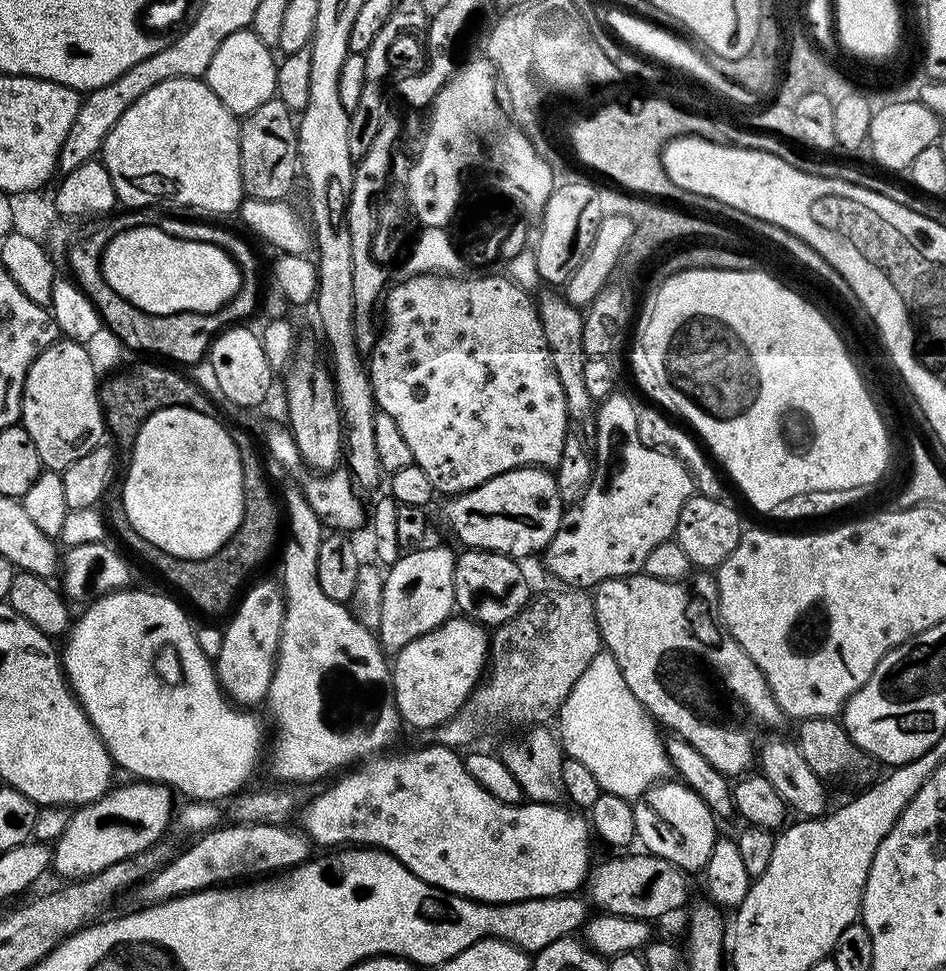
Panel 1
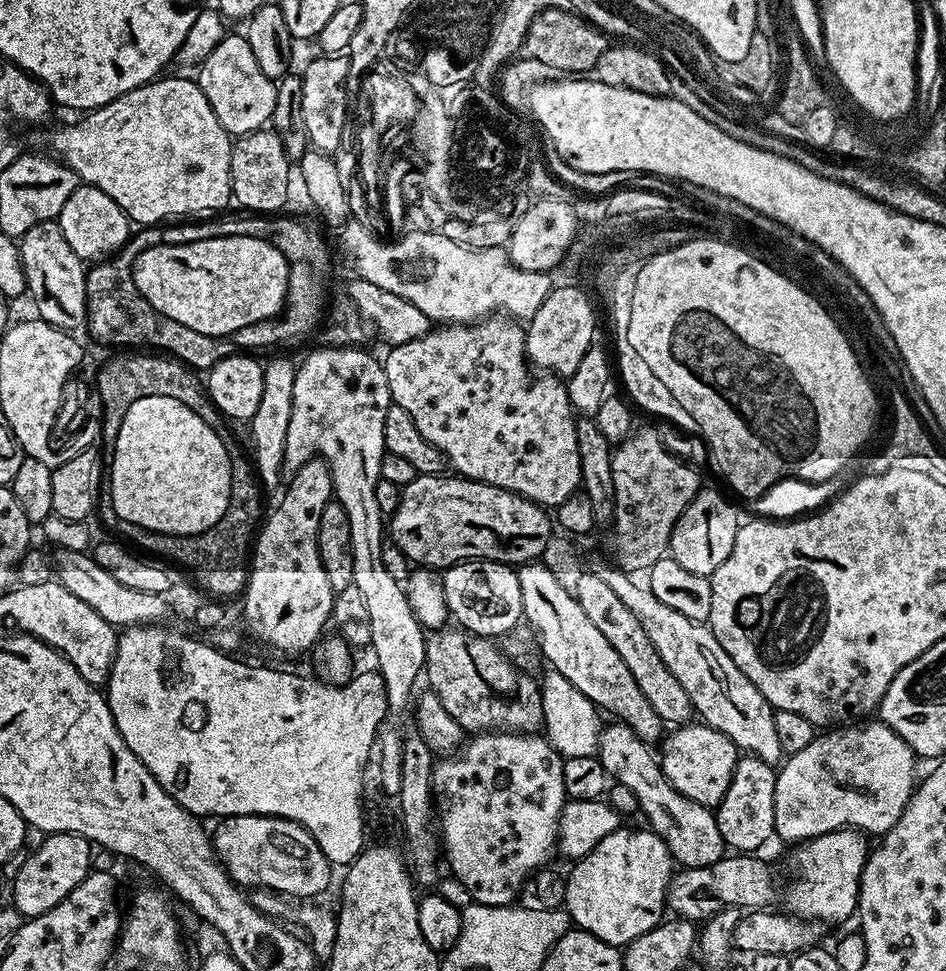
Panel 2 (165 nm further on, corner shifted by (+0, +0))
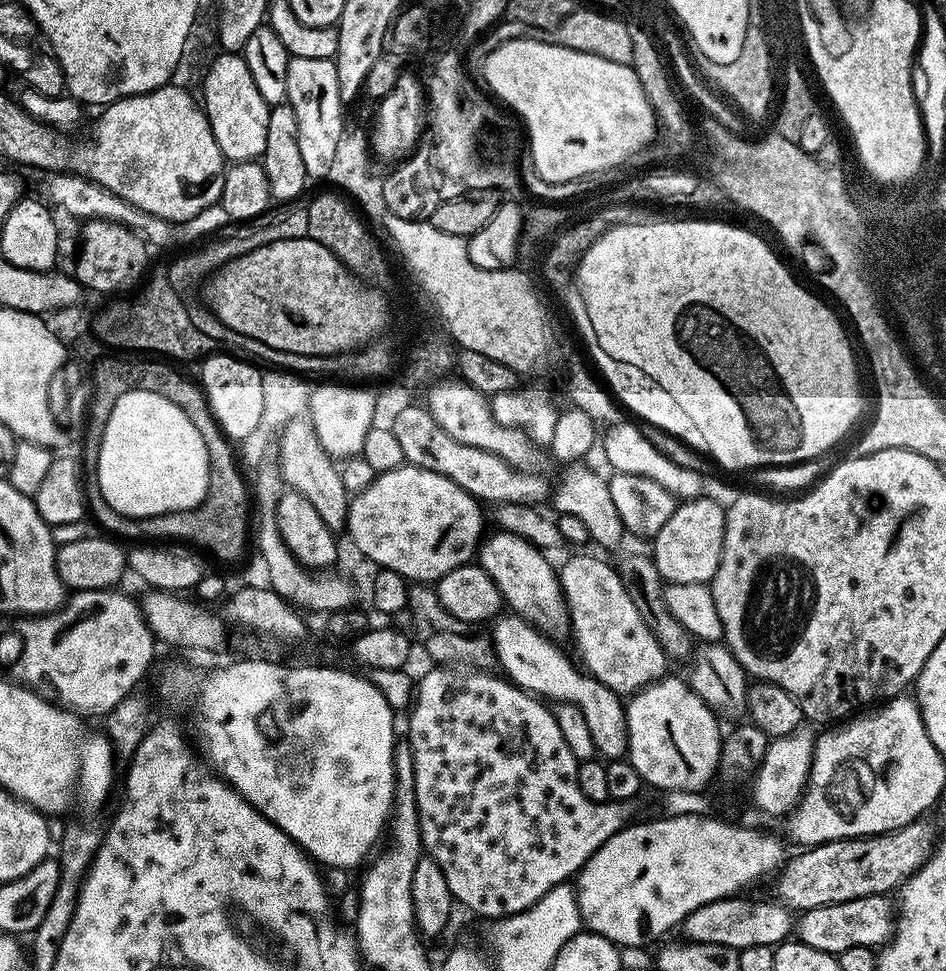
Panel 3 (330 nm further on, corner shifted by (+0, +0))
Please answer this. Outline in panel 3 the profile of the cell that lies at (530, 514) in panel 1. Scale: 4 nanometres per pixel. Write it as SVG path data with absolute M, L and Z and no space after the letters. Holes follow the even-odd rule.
M405 463L389 472L379 473L367 488L351 497L346 536L376 566L394 570L409 582L435 582L450 570L469 563L477 555L486 532L483 510L481 501L475 500L450 478L434 474L434 470L422 470Z

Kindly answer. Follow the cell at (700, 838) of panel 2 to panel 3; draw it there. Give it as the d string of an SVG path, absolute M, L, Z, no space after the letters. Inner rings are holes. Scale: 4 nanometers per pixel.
M515 614L501 615L494 627L496 629L490 632L492 646L496 650L499 667L504 667L502 672L507 679L537 698L578 706L578 710L582 710L582 718L586 718L586 726L590 726L590 738L594 738L596 751L605 761L619 760L627 753L626 704L621 693L610 690L610 686L598 682L587 671L579 667L576 669L571 658L556 645L559 643L553 642L522 617Z

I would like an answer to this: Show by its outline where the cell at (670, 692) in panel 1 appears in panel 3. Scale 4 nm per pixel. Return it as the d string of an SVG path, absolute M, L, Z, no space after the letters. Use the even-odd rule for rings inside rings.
M572 556L564 565L559 565L558 575L564 601L568 604L571 639L576 639L576 648L584 659L583 667L595 680L610 686L615 692L635 694L646 685L664 679L669 671L670 657L662 650L658 638L654 638L650 626L646 626L638 606L634 606L634 598L630 598L626 586L620 581L619 571L613 565L611 568L596 556Z

